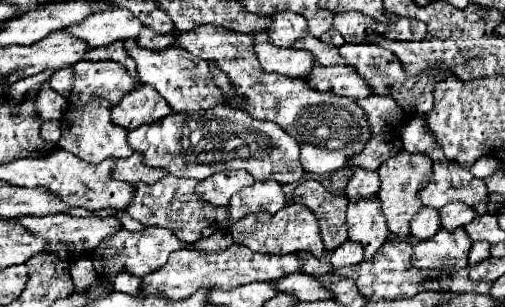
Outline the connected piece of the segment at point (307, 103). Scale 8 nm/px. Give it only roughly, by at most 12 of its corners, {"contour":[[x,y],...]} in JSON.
{"contour":[[215,25],[179,45],[219,69],[243,111],[283,127],[309,173],[329,173],[371,139],[353,97],[265,73],[253,37]]}

